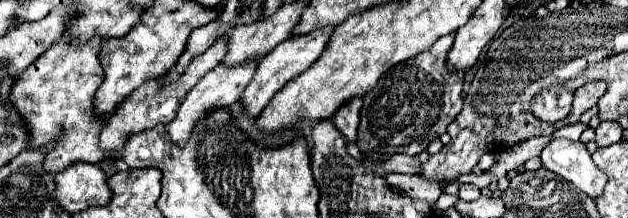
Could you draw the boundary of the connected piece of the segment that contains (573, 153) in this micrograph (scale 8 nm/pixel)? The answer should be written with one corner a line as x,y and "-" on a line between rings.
554,138
542,150
540,158
544,168
560,174
590,198
596,200
604,194
608,176
592,162
592,156
582,142

